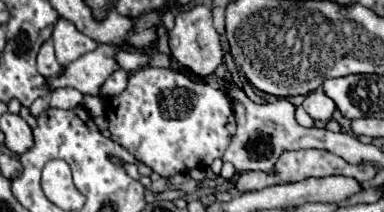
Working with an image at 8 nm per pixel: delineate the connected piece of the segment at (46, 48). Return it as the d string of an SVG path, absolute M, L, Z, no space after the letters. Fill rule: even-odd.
M44 42L38 52L38 72L44 78L54 78L64 74L64 66L54 56L54 46L50 42Z

